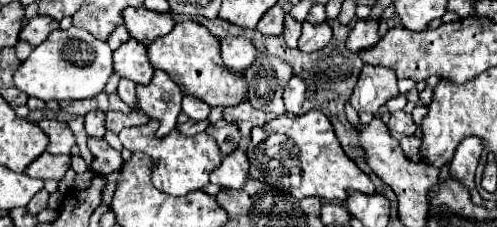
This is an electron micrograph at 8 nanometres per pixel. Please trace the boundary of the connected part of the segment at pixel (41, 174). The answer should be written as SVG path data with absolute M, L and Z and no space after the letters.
M43 153L41 157L37 157L27 169L25 175L35 177L35 179L53 179L53 181L61 181L67 173L67 169L71 167L71 155L51 155L51 153Z

